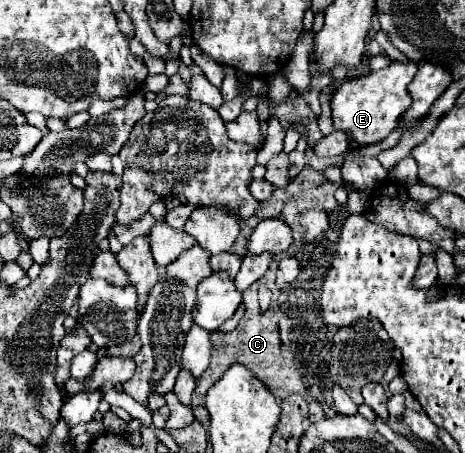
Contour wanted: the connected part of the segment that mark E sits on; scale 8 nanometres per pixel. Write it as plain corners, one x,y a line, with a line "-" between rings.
392,61
392,65
388,69
372,71
368,77
342,83
330,99
334,129
346,133
348,139
356,147
376,145
382,139
386,139
398,127
400,117
410,107
408,83
414,79
416,71
418,71
418,67
416,67
414,61
408,63
408,65

